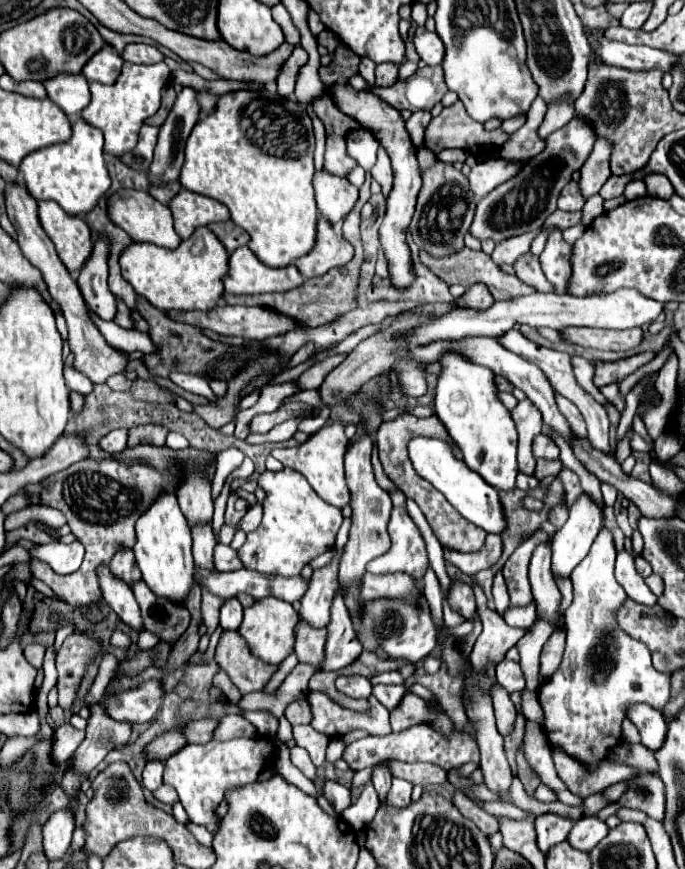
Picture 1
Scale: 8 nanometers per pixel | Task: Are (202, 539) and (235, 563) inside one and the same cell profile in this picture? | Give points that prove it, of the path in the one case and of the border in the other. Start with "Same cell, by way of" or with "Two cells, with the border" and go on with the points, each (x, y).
Two cells, with the border (214, 569), (212, 563), (212, 555), (217, 544)

